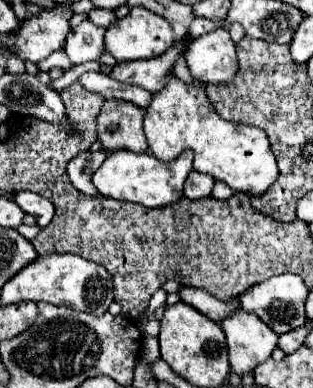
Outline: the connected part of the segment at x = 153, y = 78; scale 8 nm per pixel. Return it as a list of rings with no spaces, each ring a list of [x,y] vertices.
[[[175,41],[171,49],[167,49],[163,55],[155,59],[143,59],[143,61],[127,61],[127,63],[117,63],[111,71],[111,79],[119,83],[129,83],[129,85],[139,85],[151,93],[159,91],[163,87],[163,79],[167,73],[171,73],[175,57],[179,57],[179,51],[183,47],[181,41]]]

